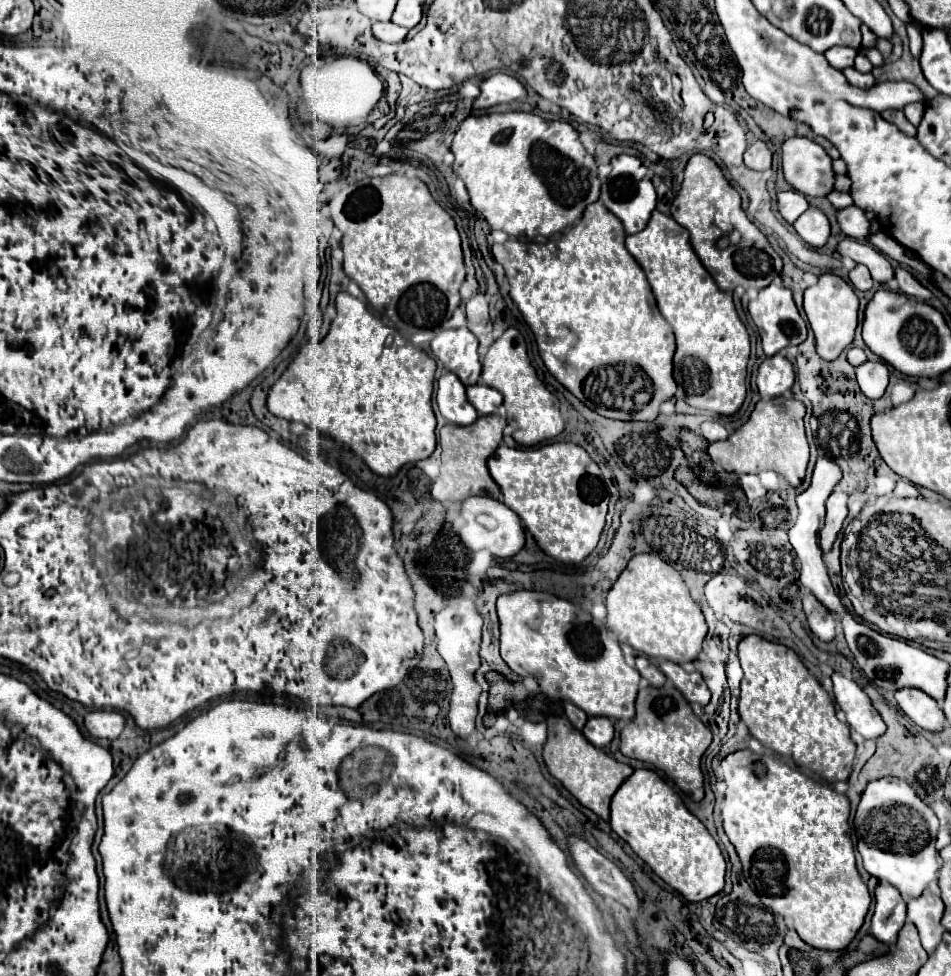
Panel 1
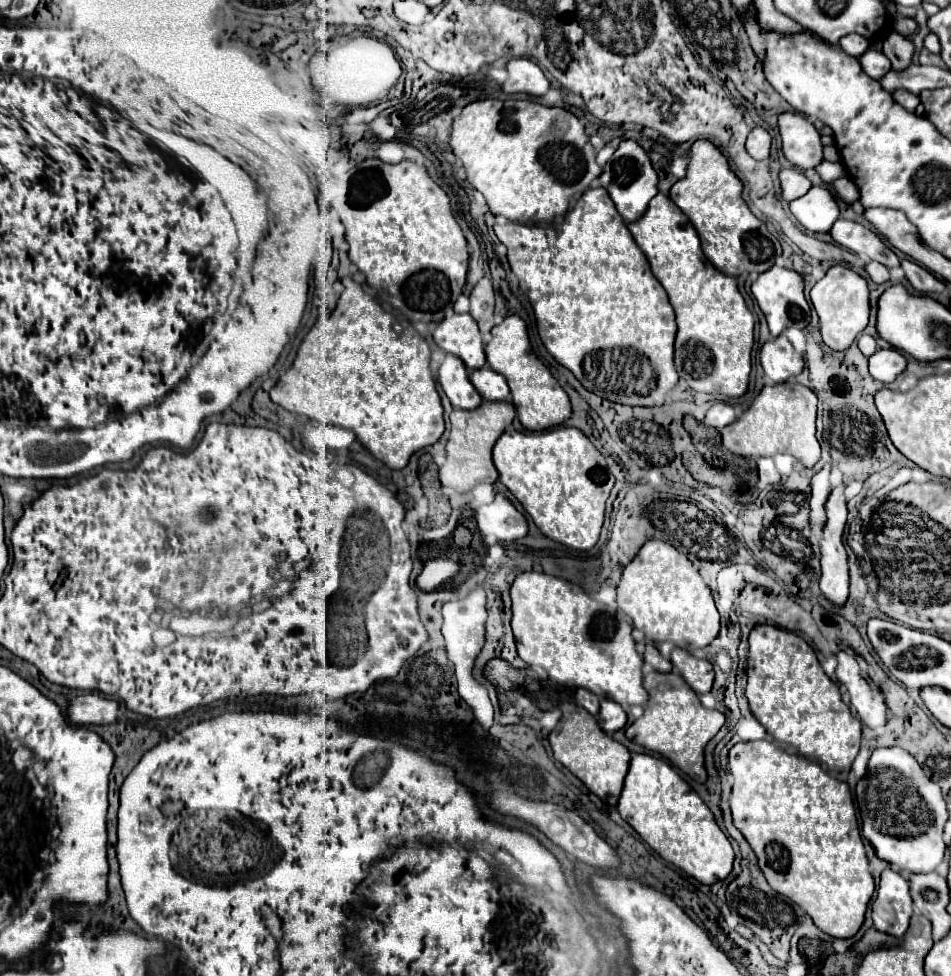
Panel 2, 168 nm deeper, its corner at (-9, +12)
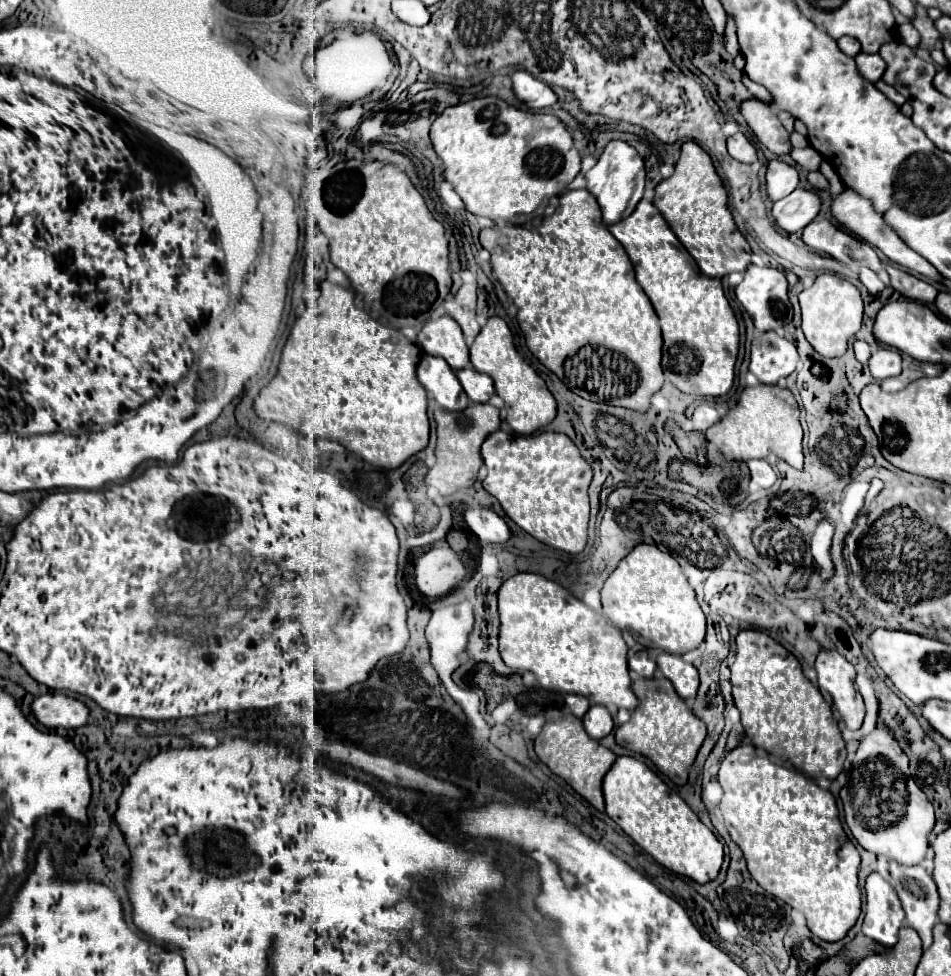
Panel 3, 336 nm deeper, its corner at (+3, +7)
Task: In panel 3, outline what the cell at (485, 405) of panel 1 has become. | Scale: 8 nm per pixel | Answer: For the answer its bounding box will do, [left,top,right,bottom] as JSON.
[457,366,495,402]

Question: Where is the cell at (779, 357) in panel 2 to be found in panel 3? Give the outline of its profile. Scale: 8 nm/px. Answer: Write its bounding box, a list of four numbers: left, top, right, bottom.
[749,330,797,384]

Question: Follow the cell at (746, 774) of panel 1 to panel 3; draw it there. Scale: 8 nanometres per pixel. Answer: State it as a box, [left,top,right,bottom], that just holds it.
[719,744,861,942]

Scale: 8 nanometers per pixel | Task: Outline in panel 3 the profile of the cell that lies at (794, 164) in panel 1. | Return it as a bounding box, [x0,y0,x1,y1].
[741,100,793,156]

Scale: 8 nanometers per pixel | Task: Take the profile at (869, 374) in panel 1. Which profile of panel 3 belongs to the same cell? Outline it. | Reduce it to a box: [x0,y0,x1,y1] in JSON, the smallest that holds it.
[869,348,901,380]

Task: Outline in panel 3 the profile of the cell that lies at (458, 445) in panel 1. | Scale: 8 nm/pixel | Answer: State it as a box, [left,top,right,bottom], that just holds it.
[425,404,501,496]

